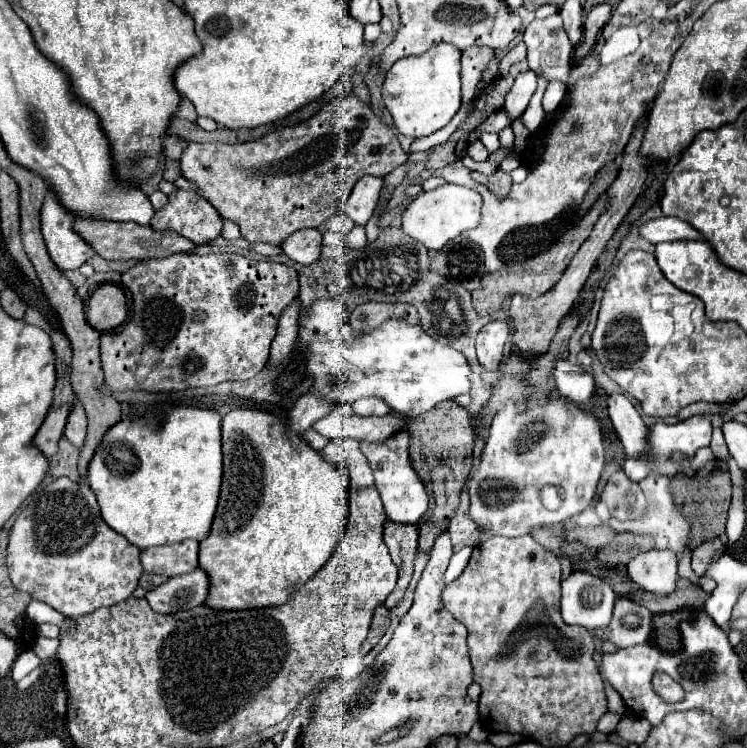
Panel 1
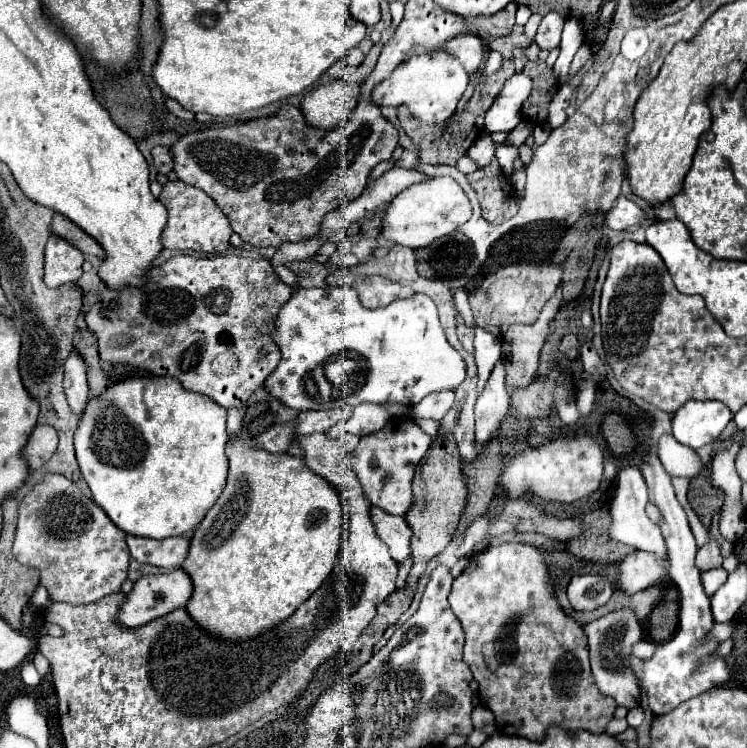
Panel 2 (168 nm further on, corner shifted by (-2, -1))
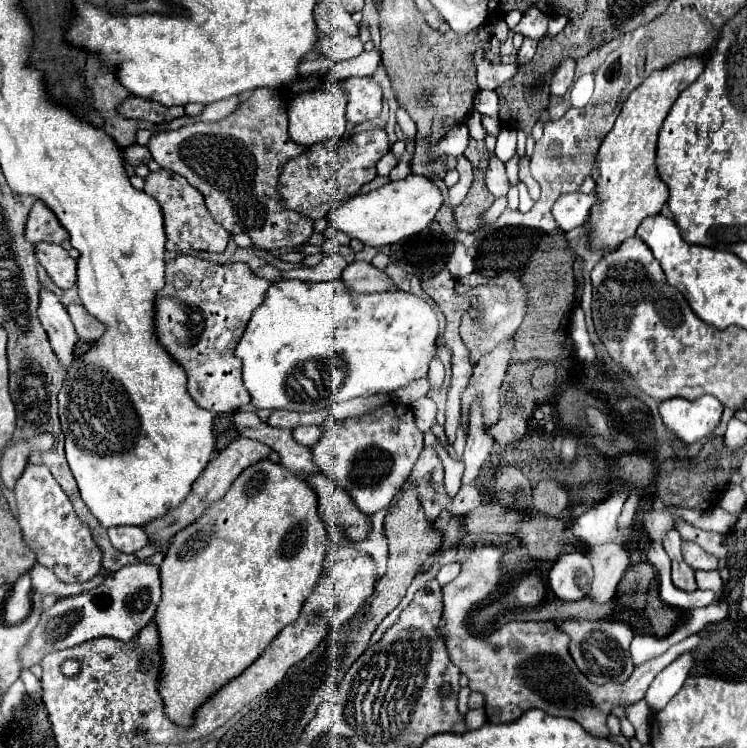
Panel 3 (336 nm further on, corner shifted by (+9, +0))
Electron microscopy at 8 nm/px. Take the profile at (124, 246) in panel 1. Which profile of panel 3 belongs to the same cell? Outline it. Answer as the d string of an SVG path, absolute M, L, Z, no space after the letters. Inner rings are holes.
M36 200L26 218L24 238L32 244L36 244L36 242L62 244L64 240L68 240L68 232L64 232L62 224L56 220L54 212L44 202Z

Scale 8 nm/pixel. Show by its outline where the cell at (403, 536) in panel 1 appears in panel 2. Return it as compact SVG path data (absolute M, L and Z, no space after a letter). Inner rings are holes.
M371 507L371 517L377 529L377 535L387 543L391 557L401 563L405 557L411 555L411 529L405 521L405 517L391 517L389 513L383 513L379 507Z

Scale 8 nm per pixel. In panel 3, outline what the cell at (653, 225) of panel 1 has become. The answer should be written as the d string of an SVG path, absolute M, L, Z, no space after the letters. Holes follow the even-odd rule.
M566 192L560 194L552 206L552 216L558 226L568 232L576 226L582 226L590 216L590 206L594 204L594 194L580 194L580 192Z

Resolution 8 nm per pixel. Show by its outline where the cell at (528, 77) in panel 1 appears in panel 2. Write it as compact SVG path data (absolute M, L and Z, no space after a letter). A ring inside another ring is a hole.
M523 73L513 75L485 115L485 133L493 131L509 133L513 127L517 127L523 121L521 109L529 93L531 93L531 77Z

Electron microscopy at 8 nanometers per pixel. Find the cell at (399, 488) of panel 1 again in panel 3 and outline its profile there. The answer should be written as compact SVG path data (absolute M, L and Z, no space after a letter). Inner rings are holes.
M388 402L378 406L376 410L360 416L360 418L326 418L322 422L322 438L312 446L312 460L314 464L342 490L346 490L354 502L354 506L364 514L374 514L390 504L390 500L400 492L404 482L408 480L422 448L424 448L424 434L414 424L414 412L408 406L398 402ZM340 426L340 430L332 430Z

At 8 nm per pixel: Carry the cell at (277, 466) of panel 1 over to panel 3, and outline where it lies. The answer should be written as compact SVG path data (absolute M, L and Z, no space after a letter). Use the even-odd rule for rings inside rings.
M262 460L254 466L250 466L246 472L242 472L232 488L226 492L226 496L222 500L218 500L212 508L208 508L208 512L198 518L194 524L186 526L182 532L178 532L172 540L172 544L168 546L164 560L160 564L160 582L162 582L162 600L156 608L154 620L156 620L156 628L158 628L158 638L160 638L160 656L162 656L162 668L160 668L160 682L158 682L158 690L160 696L164 700L164 714L174 722L180 724L182 728L194 724L192 722L192 712L196 712L208 698L212 698L222 686L226 686L232 676L240 676L240 672L244 672L252 660L256 660L260 656L260 652L266 650L266 646L270 644L272 638L276 638L276 634L292 624L298 618L298 612L302 610L304 600L312 594L322 568L324 568L324 552L326 552L326 524L324 520L320 520L318 510L316 510L316 494L312 492L312 488L308 488L308 484L304 484L304 480L300 480L300 476L296 476L294 472L284 470L280 464L272 464L270 460Z

